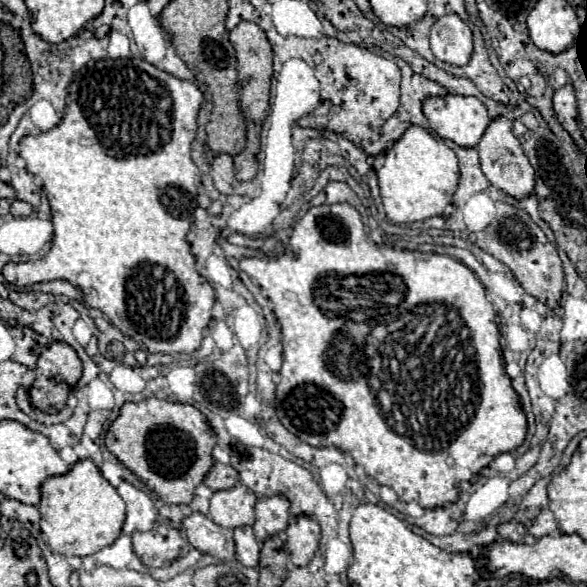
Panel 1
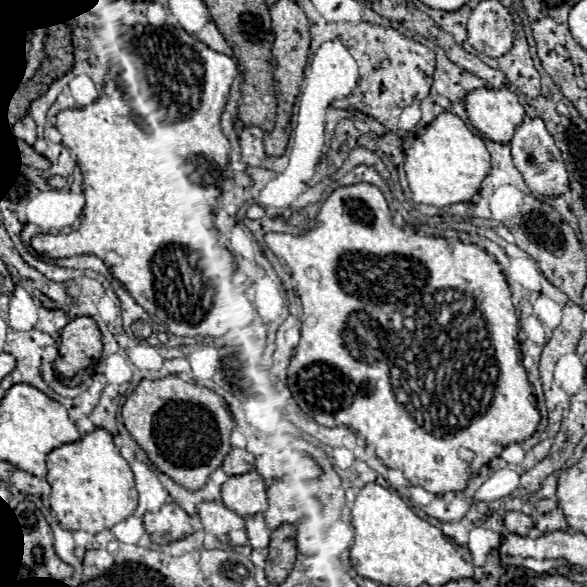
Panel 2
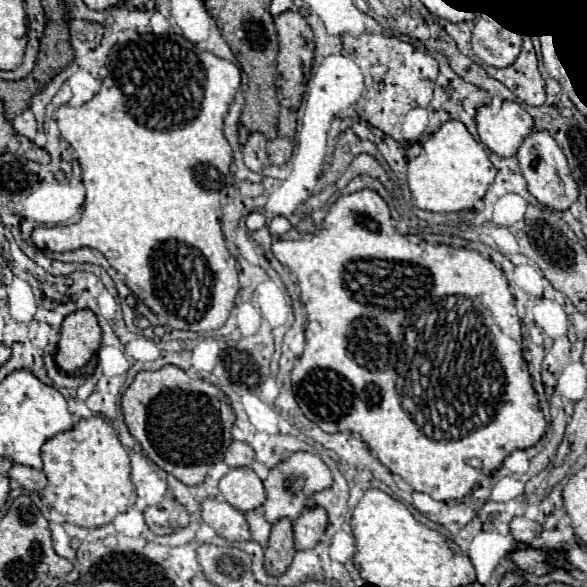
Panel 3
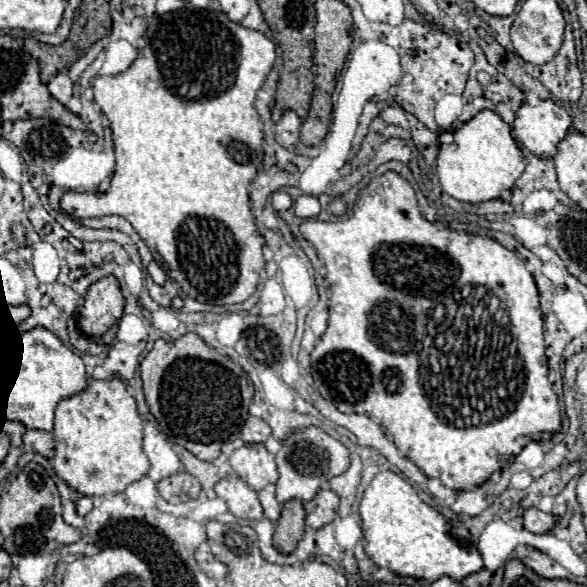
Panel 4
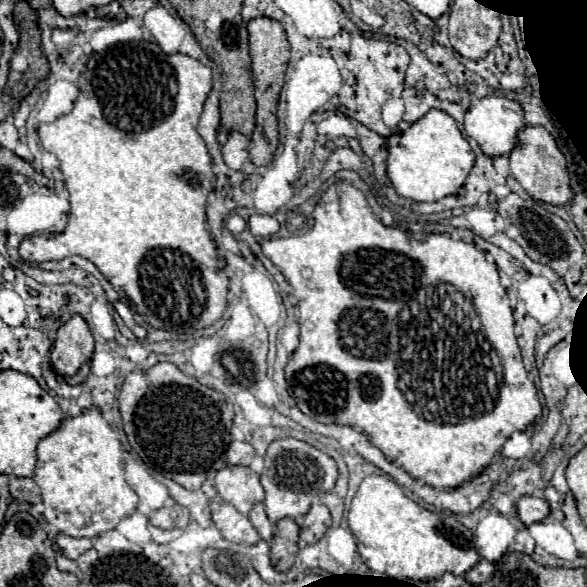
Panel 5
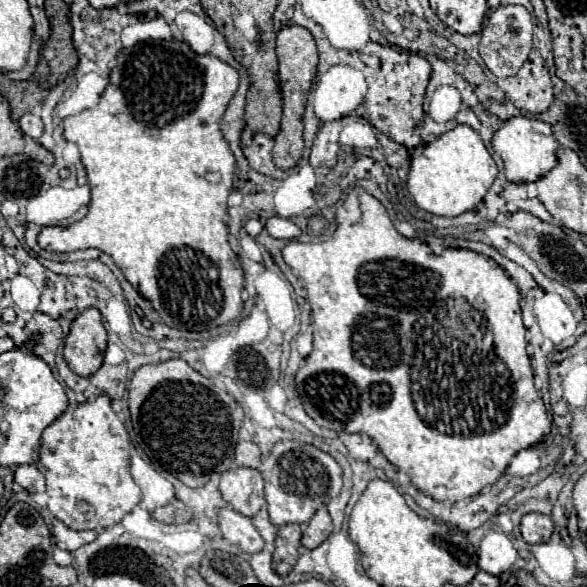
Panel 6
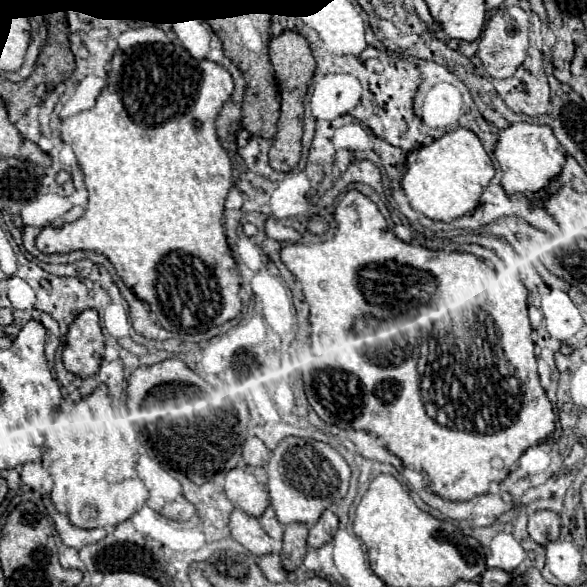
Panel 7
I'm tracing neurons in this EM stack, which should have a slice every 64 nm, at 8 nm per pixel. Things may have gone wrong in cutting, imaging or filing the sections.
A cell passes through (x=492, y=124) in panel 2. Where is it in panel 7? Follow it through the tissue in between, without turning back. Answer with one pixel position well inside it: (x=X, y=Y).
(x=529, y=155)

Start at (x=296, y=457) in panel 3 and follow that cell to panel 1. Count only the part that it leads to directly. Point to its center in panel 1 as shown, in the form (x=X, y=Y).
(x=273, y=514)

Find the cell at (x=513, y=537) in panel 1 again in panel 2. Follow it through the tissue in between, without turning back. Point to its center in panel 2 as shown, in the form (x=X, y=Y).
(x=519, y=523)

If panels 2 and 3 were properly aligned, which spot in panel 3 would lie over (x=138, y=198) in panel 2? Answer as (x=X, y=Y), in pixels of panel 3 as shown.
(x=136, y=191)

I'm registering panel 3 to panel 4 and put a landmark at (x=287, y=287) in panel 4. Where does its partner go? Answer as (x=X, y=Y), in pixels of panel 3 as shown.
(x=265, y=309)

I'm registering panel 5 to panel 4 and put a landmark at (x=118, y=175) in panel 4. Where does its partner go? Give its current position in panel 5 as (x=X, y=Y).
(x=71, y=215)

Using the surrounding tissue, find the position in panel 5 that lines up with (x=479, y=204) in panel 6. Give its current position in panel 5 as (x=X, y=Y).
(x=460, y=189)

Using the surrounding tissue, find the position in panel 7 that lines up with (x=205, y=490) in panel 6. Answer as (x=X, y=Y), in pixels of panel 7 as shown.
(x=210, y=488)

